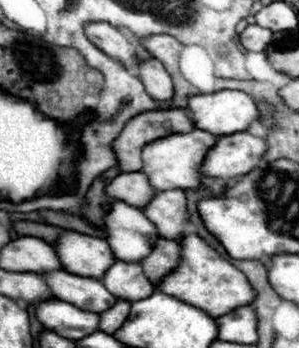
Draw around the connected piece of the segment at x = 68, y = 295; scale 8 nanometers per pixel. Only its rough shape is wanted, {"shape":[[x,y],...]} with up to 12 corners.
{"shape":[[46,275],[56,299],[104,313],[118,299],[100,279]]}

